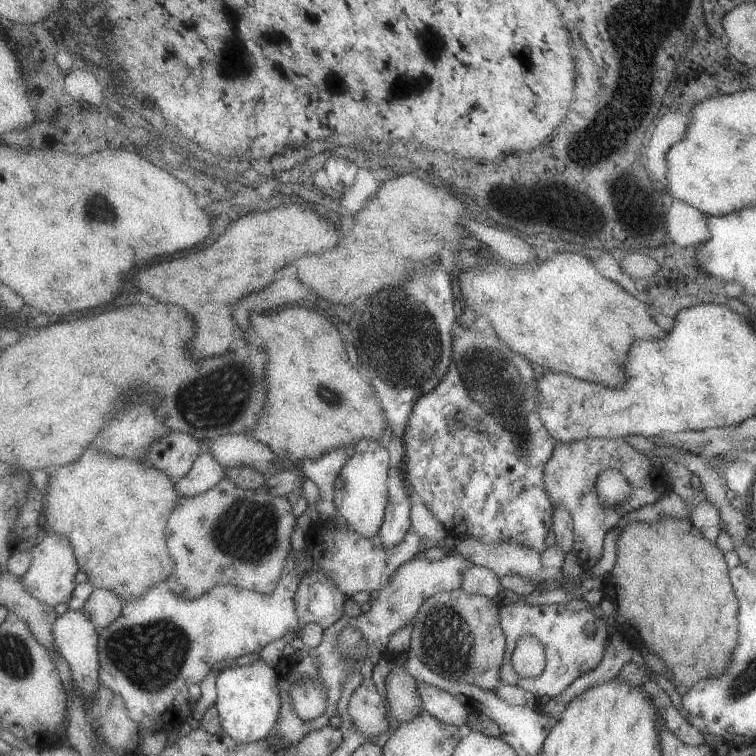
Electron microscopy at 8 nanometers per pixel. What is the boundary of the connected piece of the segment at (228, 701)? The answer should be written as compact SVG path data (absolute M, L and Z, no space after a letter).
M258 659L250 664L231 666L219 671L215 678L217 700L212 706L219 716L220 730L235 742L257 742L268 737L281 708L277 682L279 678L275 666L270 667Z

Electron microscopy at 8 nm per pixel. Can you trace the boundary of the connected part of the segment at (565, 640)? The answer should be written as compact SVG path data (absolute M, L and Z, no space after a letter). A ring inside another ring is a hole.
M526 598L511 604L498 605L498 617L504 634L504 657L499 666L499 680L503 685L515 685L531 692L537 700L541 696L554 697L563 694L575 678L593 670L599 664L608 642L607 622L604 617L595 616L592 608L577 611L571 605L532 605ZM587 624L596 626L591 636L583 630ZM525 634L537 638L546 654L546 665L537 678L519 678L512 667L511 656L515 642Z

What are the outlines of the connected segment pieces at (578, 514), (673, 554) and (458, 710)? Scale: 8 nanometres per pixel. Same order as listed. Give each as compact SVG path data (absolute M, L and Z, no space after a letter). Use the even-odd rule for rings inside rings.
M583 438L575 442L554 442L551 458L543 468L543 486L552 506L569 510L571 516L573 542L572 551L583 572L588 572L603 554L603 538L619 518L628 512L639 510L641 506L661 500L661 496L671 489L667 473L662 467L655 467L650 459L629 446L623 438ZM601 470L619 470L621 476L631 486L629 498L619 506L601 506L597 498L596 478Z
M659 518L657 522L647 524L646 522L635 521L625 524L621 528L621 533L617 536L616 546L616 560L609 572L611 576L611 586L613 586L613 592L606 596L614 606L613 618L615 622L621 620L621 624L629 626L629 630L635 630L635 634L641 638L641 642L645 644L647 650L651 654L654 654L663 661L663 666L667 668L667 674L671 684L675 686L675 689L682 693L689 690L693 684L701 682L701 680L707 680L707 678L715 678L723 674L723 670L729 666L731 662L731 652L733 648L737 646L738 624L737 624L737 598L733 594L733 589L728 577L728 567L725 565L723 559L723 551L717 549L714 542L708 541L703 538L703 535L697 530L688 518Z
M416 682L417 694L422 702L422 708L437 718L443 724L449 724L465 730L468 708L459 702L458 698L451 696L437 686L427 686L423 682Z

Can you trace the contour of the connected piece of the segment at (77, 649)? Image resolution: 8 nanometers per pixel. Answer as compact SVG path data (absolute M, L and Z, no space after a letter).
M80 610L65 611L60 617L56 617L52 624L51 634L53 634L54 645L69 664L76 687L81 690L81 694L87 702L93 702L93 696L95 696L95 692L100 685L96 651L97 633L93 624L85 618L85 614L81 614Z

